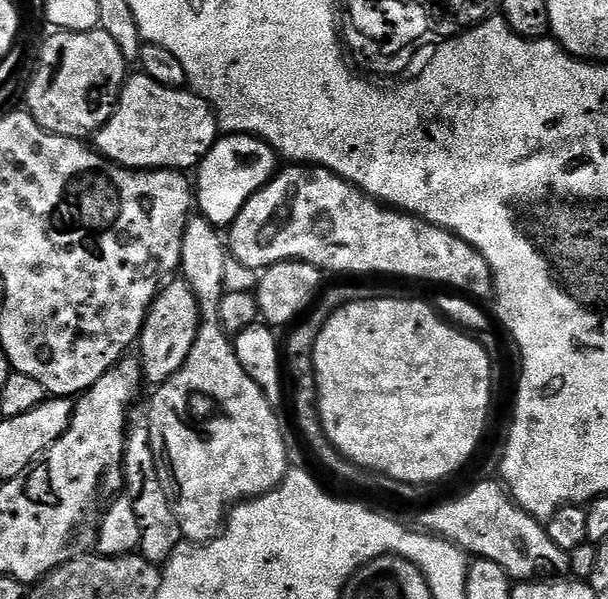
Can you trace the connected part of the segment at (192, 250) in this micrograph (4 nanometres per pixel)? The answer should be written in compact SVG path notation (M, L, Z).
M190 217L183 232L179 274L195 296L197 307L201 310L201 324L183 368L179 368L175 376L152 391L153 399L147 409L159 484L163 484L163 492L171 495L175 520L179 520L181 537L186 542L209 542L216 538L224 527L229 511L238 502L247 502L260 494L271 492L291 469L289 446L285 443L285 434L277 419L278 411L265 398L259 384L255 384L255 380L243 372L243 364L239 364L239 356L233 347L233 338L221 327L219 304L227 292L223 268L226 267L228 256L222 231L212 226L206 218Z

